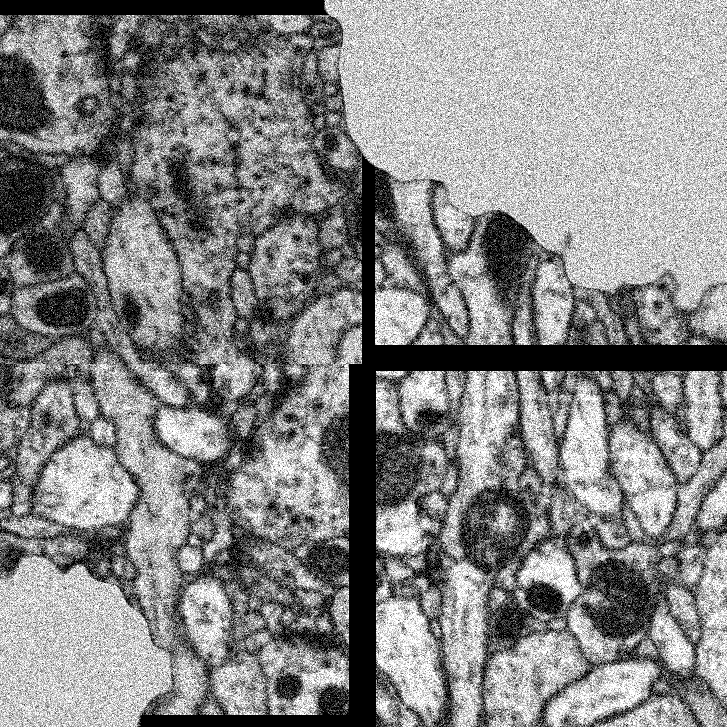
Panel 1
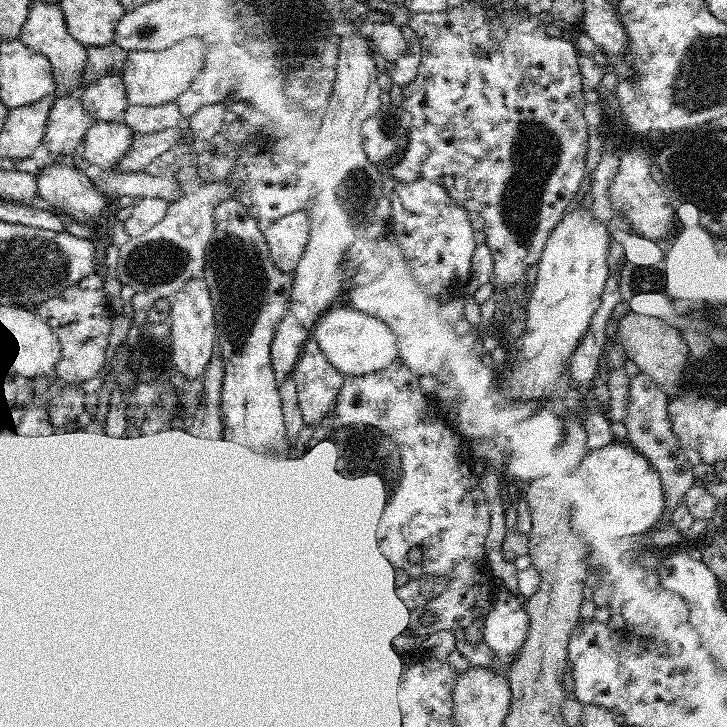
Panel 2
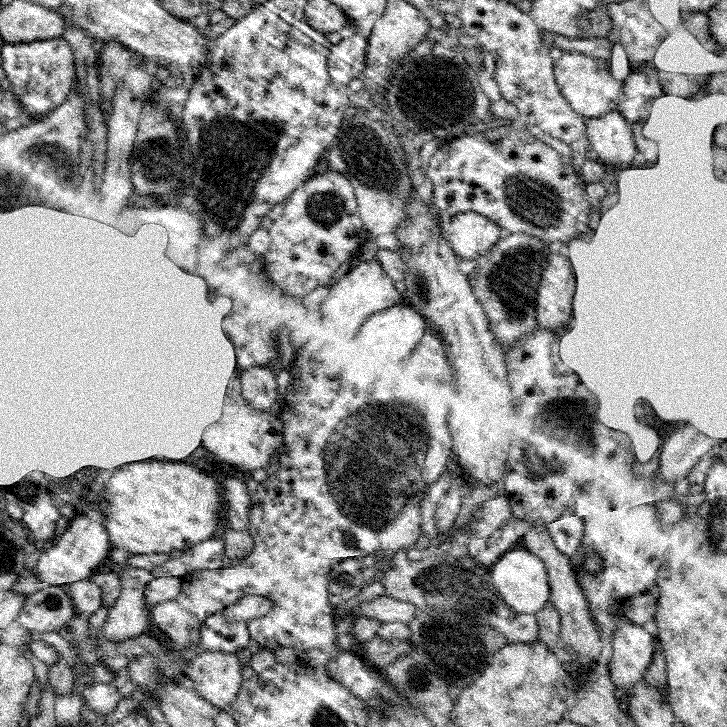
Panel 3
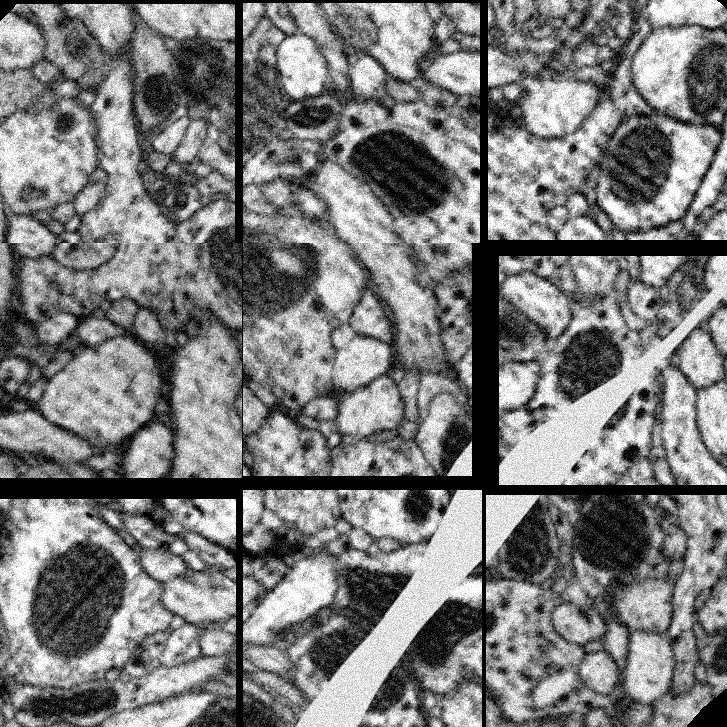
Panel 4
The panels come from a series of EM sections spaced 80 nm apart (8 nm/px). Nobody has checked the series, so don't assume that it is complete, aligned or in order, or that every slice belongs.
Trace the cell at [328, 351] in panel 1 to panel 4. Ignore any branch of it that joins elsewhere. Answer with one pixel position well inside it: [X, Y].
[377, 406]

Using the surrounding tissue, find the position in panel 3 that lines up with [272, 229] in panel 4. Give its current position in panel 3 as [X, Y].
[415, 485]

